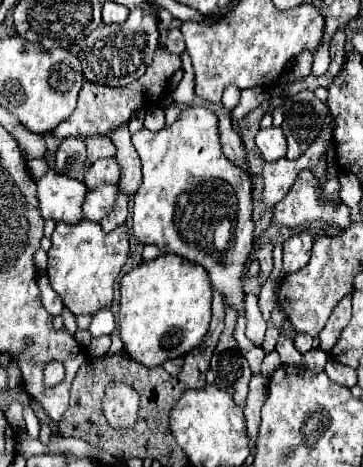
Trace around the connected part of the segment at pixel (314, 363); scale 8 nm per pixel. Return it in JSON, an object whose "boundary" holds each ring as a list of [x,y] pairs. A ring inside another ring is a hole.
{"boundary":[[[311,349],[309,353],[303,355],[303,367],[313,371],[313,373],[321,373],[325,369],[325,363],[329,361],[329,355],[323,349]]]}

